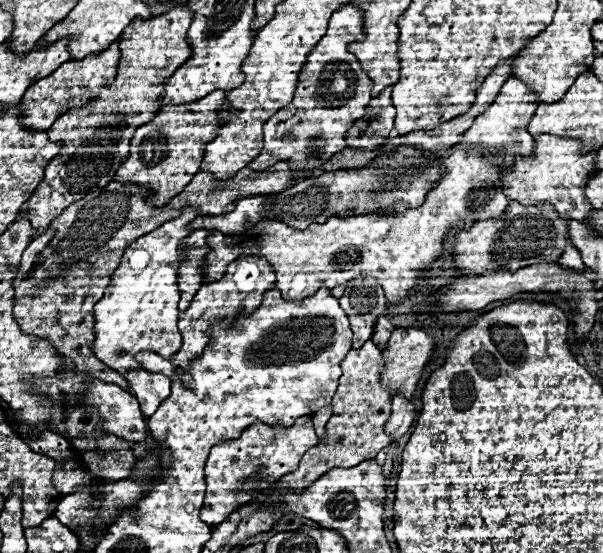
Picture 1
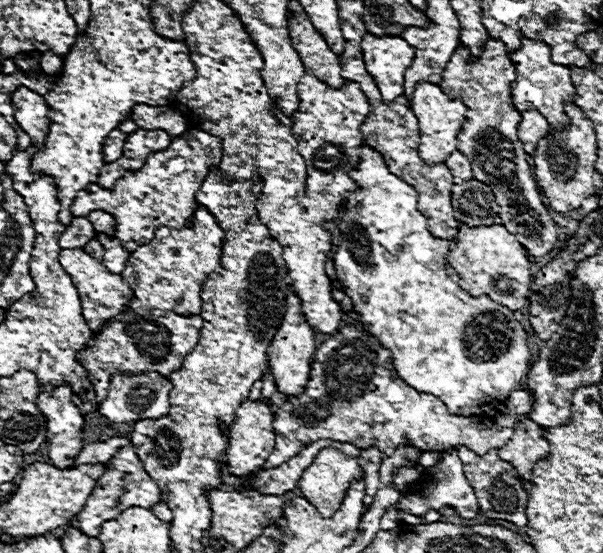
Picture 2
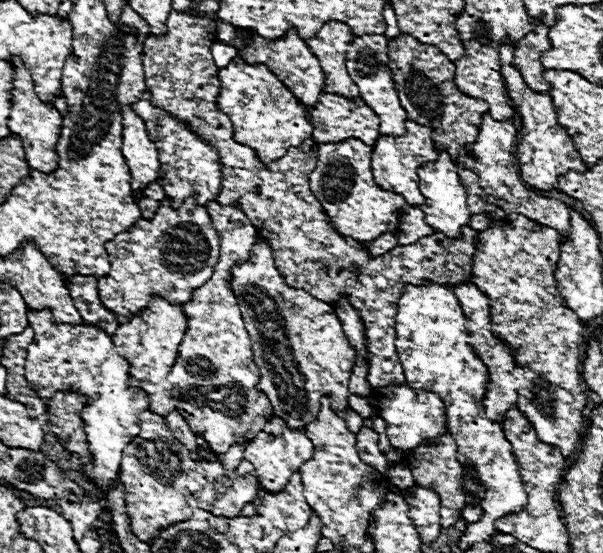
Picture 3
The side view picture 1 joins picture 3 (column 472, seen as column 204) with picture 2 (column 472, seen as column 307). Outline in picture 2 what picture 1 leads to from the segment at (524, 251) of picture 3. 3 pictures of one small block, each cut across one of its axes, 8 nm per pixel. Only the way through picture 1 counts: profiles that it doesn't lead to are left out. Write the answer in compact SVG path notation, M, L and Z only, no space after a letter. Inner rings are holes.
M460 224L458 242L450 244L448 264L460 276L460 288L466 290L470 296L490 296L494 302L508 306L512 312L528 306L528 286L532 282L530 260L524 252L524 246L520 246L514 234L510 234L502 224L480 228L468 228Z

